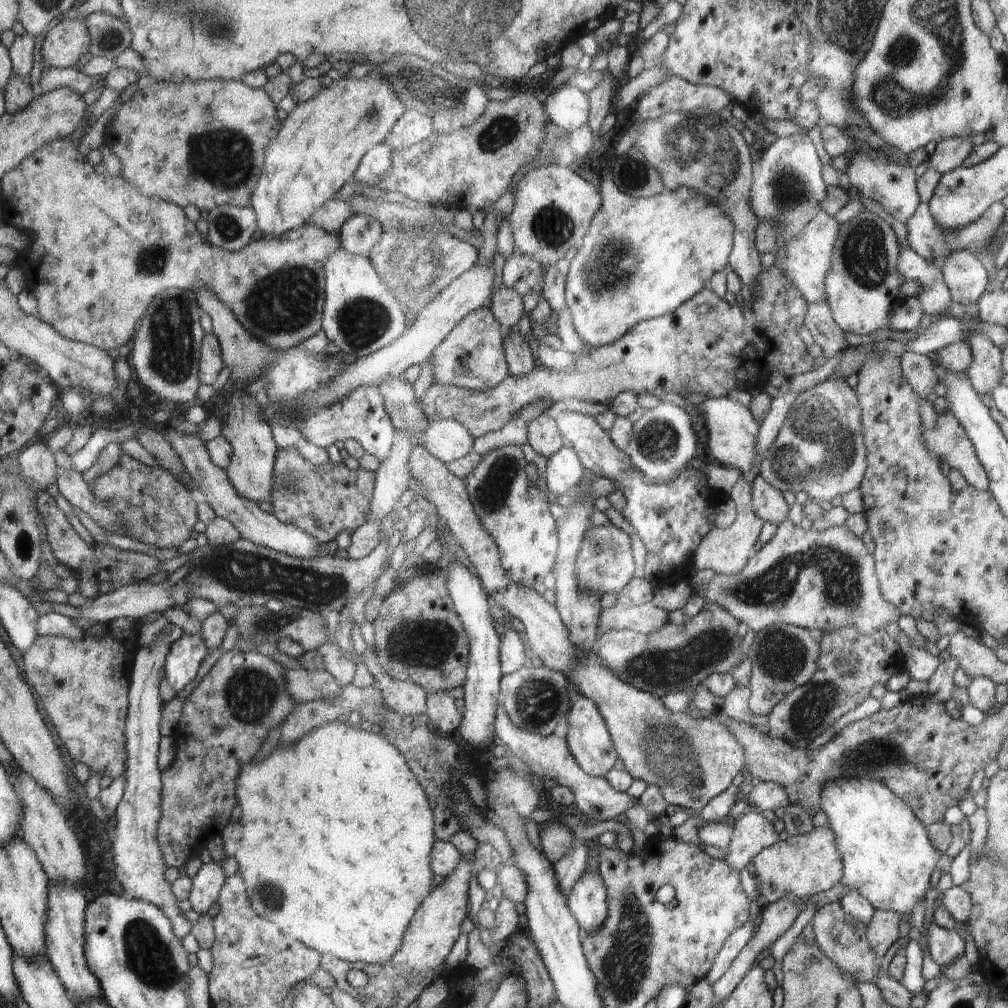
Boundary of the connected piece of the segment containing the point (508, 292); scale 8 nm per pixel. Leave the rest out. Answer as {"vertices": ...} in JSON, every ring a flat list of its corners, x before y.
{"vertices":[[506,286,500,287,492,294,489,307,499,324,511,329,516,329,524,314,522,296]]}

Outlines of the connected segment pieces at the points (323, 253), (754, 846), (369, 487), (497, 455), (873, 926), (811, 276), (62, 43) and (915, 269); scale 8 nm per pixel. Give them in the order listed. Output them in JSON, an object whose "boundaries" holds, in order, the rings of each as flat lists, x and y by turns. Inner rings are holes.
{"boundaries":[[[70,136,46,144,40,151,26,159,20,167,8,172,2,182,2,201,6,202,4,204,4,214,17,214,16,226,26,229,27,234,30,234,32,238,31,245,26,247,24,251,19,252,16,264,24,264,26,272,34,274,34,280,36,280,34,294,36,294,38,300,39,316,48,324,54,326,58,332,61,332,66,338,98,346,102,350,120,348,120,346,128,344,130,340,135,340,140,324,157,296,174,287,193,291,207,287,215,291,234,310,236,316,242,321,242,326,273,351,287,351,290,347,304,344,305,340,314,336,322,328,321,320,324,318,326,280,324,264,328,260,328,256,341,246,340,236,326,232,316,225,304,224,294,230,284,232,282,236,264,237,257,235,238,252,218,248,209,238,205,238,200,234,195,222,192,222,186,216,183,206,166,199,146,196,138,188,138,185,135,185,135,182,128,180,123,174,119,176,110,173,98,174,98,170,92,166,92,162,88,160,88,157,80,152,79,143,78,140,75,142]],[[747,809,735,822,733,835,728,845,725,861,730,868,742,871,750,868,752,860,762,850,778,840,772,823,760,811]],[[296,446,285,447,278,449,272,496,270,496,268,504,271,506,271,514,280,522,297,526,300,530,316,538,320,544,325,545,328,540,336,538,336,534,340,530,356,531,365,523,374,486,374,471,362,467,352,470,348,469,344,462,335,463,330,460,322,465,314,465,301,457]],[[521,445,501,446,482,456,465,483,482,524,500,549,505,572,515,581,534,587,534,582,550,572,556,562,558,530,546,502,528,482,527,464]],[[875,909,867,928,869,944,879,957,884,956,888,948,900,938,898,924,901,919,896,911]],[[820,212,798,239,784,243,775,255,777,265,785,277,802,293,811,305,827,302,824,277,831,265,831,256,840,224,833,216]],[[87,18,60,21,51,29,42,46,45,60,56,68,78,66,80,58,90,50,93,38]],[[902,243,898,270,902,277,907,276,921,282,923,290,919,300,924,314,938,314,948,309,952,300,939,263,924,260,906,243]]]}

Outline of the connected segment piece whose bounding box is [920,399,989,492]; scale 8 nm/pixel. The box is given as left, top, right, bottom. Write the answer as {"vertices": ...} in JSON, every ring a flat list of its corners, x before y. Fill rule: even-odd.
{"vertices":[[927,399,921,400,920,413,925,444,932,450,933,455,944,462,948,462,951,469,959,470,966,482,979,492,987,491,989,480,986,471,978,460,972,441,968,438,964,427,957,421,953,412,947,408,944,412,935,413,934,407]]}

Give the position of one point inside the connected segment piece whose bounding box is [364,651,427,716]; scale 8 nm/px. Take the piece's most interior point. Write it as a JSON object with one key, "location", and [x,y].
{"location":[406,697]}

